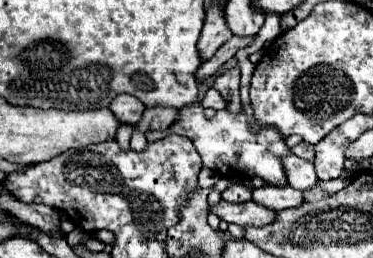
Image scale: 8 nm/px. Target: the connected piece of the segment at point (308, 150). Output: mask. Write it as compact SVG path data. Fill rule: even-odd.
M301 141L299 145L293 147L293 153L295 153L297 157L303 157L303 159L307 159L307 161L313 161L313 159L315 159L315 145Z

